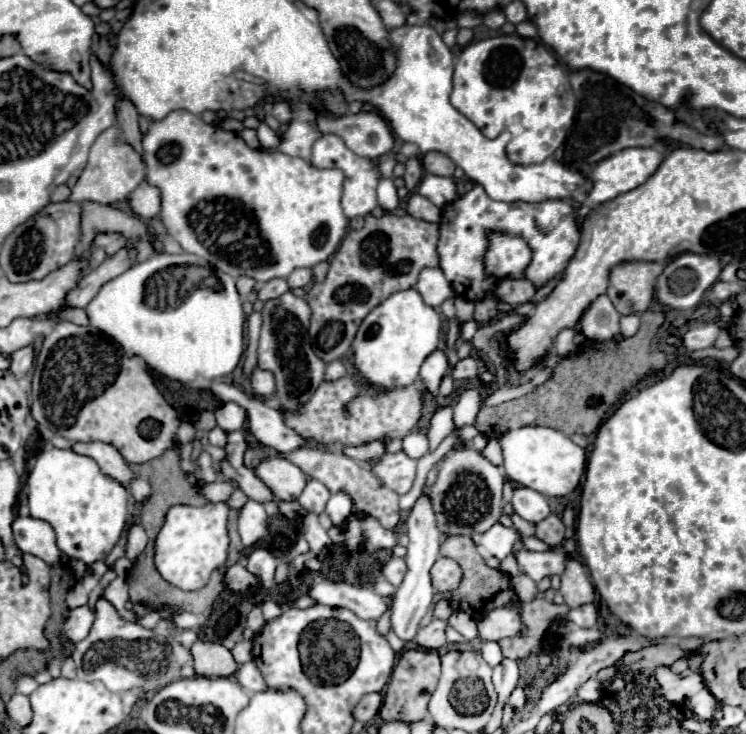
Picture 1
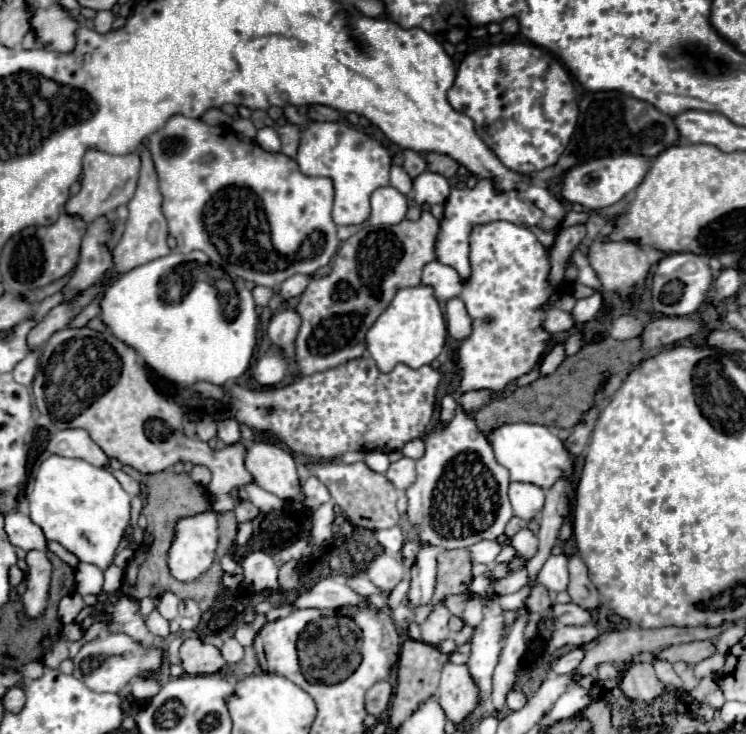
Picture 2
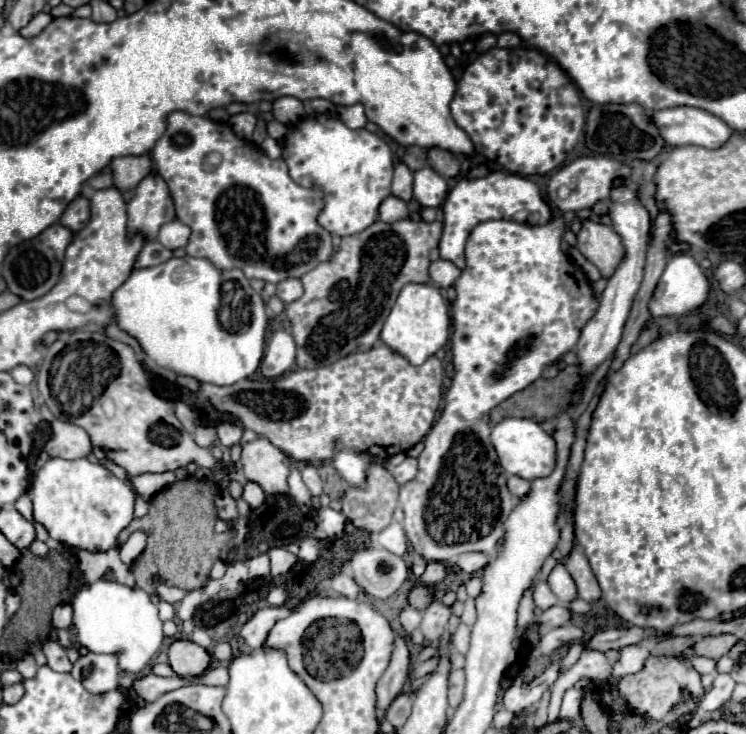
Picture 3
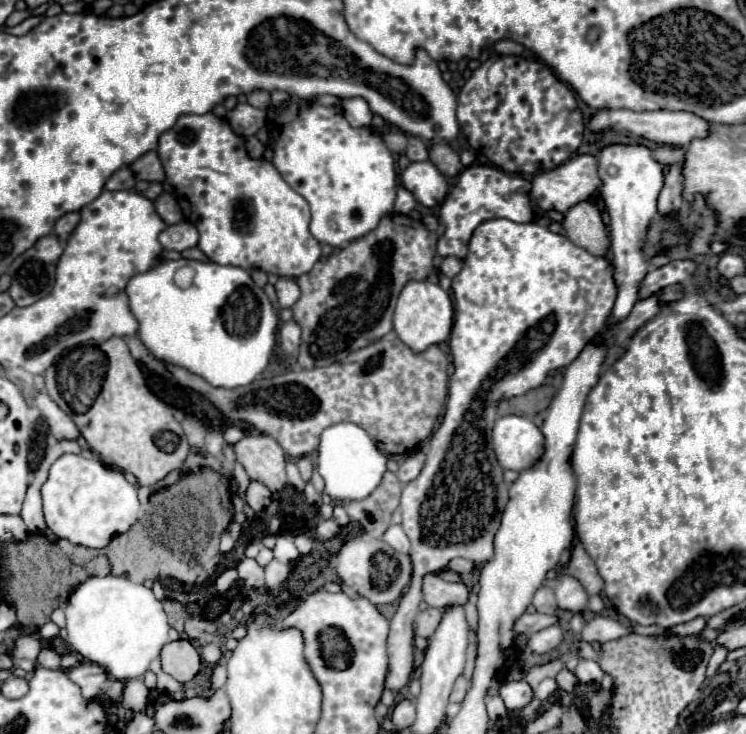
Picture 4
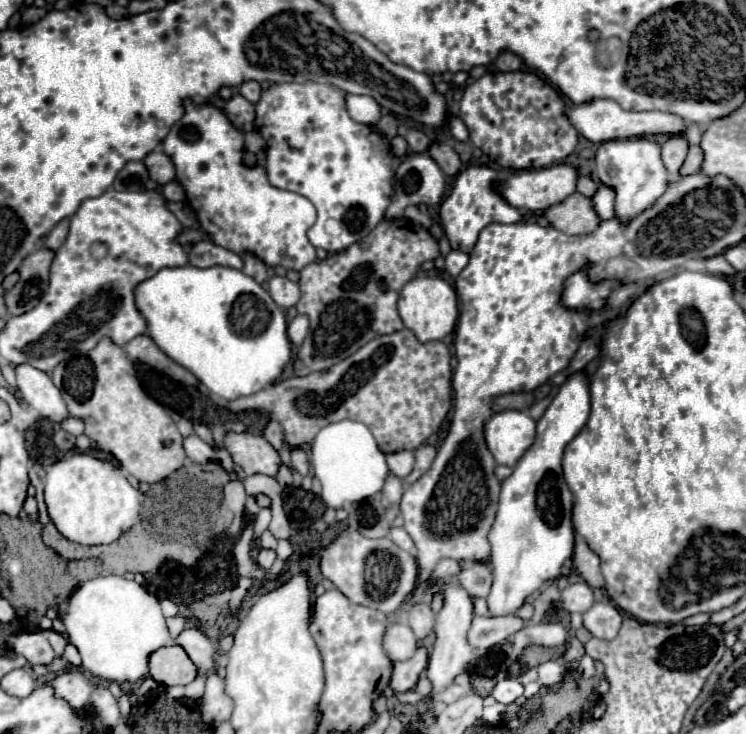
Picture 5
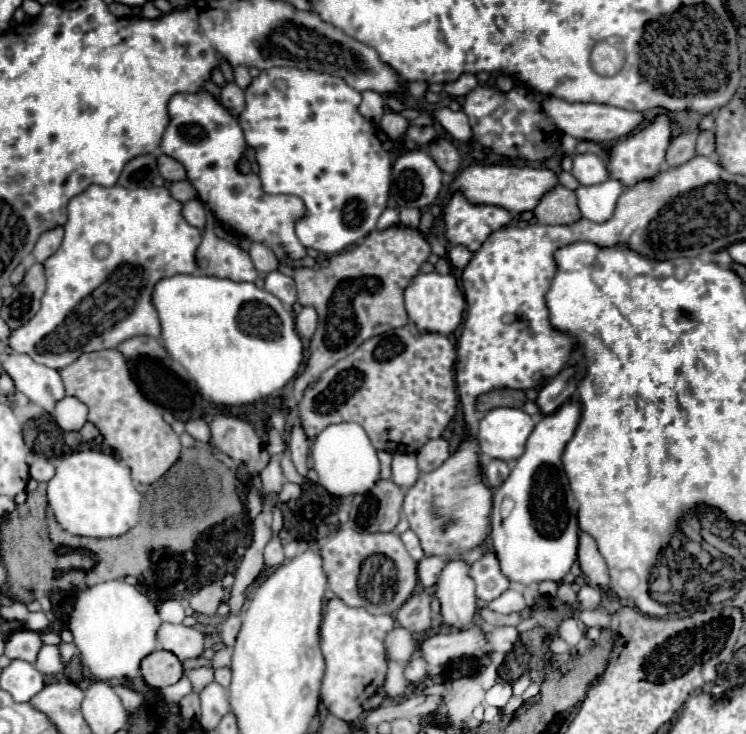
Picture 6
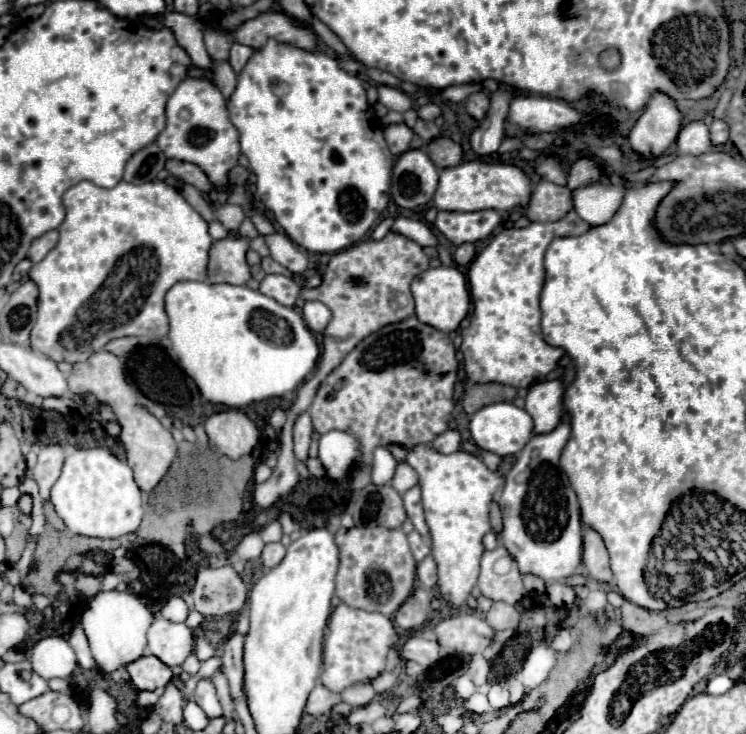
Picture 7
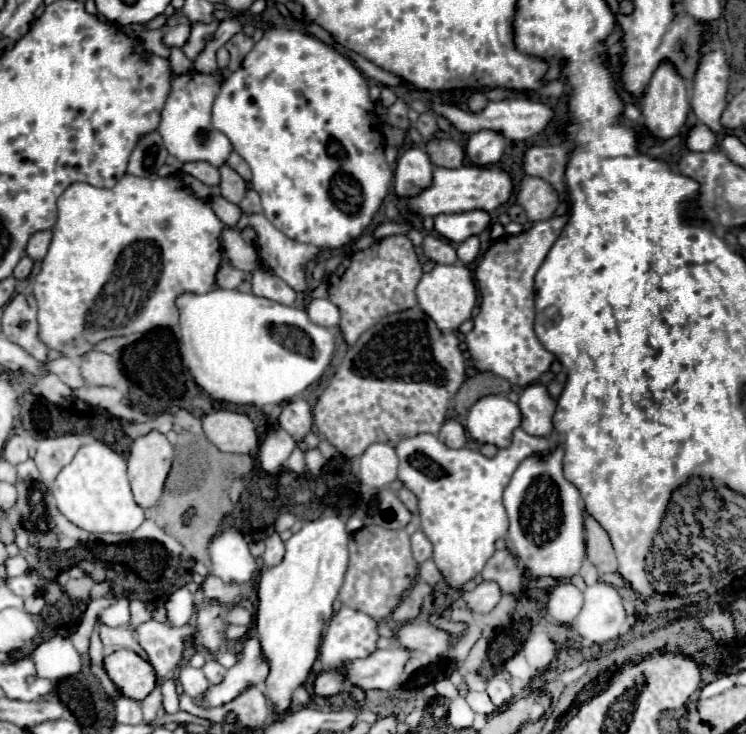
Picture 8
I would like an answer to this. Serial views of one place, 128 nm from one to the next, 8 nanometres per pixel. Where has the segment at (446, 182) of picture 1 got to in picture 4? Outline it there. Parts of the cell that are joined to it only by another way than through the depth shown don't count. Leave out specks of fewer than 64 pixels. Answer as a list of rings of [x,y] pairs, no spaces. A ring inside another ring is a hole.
[[[412,162],[400,176],[400,186],[412,192],[412,196],[428,208],[442,204],[448,194],[448,184],[438,168],[430,162]]]

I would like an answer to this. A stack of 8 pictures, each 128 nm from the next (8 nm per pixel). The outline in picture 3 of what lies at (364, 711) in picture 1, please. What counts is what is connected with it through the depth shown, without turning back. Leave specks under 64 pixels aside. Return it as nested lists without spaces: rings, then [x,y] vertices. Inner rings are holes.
[[[396,636],[390,664],[388,664],[386,672],[382,674],[382,678],[378,680],[378,688],[376,688],[378,704],[376,706],[386,710],[394,702],[394,698],[404,690],[408,678],[410,678],[408,644],[406,644],[406,640],[402,636]]]

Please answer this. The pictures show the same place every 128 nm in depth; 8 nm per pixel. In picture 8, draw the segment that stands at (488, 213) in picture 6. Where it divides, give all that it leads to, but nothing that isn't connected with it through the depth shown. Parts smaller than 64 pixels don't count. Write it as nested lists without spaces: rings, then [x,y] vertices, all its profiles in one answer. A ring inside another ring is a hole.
[[[458,212],[458,214],[438,214],[434,218],[436,232],[450,242],[464,242],[468,236],[480,234],[490,224],[486,212]]]

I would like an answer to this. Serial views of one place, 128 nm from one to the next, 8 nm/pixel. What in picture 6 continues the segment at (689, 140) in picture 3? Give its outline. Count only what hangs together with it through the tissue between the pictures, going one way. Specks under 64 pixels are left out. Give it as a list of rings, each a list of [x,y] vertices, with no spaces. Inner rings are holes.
[[[546,98],[540,102],[540,110],[542,114],[546,114],[554,126],[564,132],[570,134],[578,140],[592,140],[592,142],[612,142],[616,138],[628,136],[640,122],[642,122],[642,114],[640,112],[630,112],[630,110],[622,110],[622,108],[614,108],[614,106],[604,106],[604,104],[572,104],[560,98]]]

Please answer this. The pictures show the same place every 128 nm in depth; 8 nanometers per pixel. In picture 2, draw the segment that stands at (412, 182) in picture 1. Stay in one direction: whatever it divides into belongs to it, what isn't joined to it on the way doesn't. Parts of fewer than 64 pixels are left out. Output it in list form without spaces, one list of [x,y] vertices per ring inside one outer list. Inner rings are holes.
[[[404,150],[404,170],[408,172],[408,176],[416,178],[420,172],[426,170],[426,160],[422,154],[414,152],[414,150]]]

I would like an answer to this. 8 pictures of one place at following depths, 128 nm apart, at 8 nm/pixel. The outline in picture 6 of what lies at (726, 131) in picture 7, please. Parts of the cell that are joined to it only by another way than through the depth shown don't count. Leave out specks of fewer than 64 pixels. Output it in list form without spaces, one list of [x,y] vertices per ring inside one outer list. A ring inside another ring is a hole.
[[[702,130],[698,136],[698,144],[696,144],[696,154],[702,156],[714,156],[716,150],[716,134],[710,130]]]

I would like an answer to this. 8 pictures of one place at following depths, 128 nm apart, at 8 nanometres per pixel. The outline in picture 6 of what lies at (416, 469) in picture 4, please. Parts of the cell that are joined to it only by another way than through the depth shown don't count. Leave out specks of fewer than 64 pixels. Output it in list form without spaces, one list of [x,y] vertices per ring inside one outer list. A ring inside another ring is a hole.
[[[444,438],[430,440],[416,454],[418,468],[422,472],[432,472],[432,470],[440,468],[440,464],[444,464],[444,460],[448,460],[448,456],[450,456],[450,444],[448,444],[448,440],[444,440]]]

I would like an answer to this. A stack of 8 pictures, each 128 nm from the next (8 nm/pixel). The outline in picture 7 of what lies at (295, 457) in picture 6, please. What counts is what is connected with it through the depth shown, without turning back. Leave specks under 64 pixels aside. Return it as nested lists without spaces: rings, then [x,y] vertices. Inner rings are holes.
[[[302,412],[294,422],[294,454],[302,462],[308,458],[310,440],[312,440],[312,420],[308,412]]]

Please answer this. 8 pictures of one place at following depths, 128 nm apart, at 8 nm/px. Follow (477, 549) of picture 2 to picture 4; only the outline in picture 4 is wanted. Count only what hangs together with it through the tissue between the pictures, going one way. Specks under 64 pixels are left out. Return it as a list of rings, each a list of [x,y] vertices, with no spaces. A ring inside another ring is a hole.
[[[456,558],[456,560],[452,560],[450,564],[448,564],[448,570],[454,570],[454,572],[458,572],[458,574],[468,574],[468,572],[472,572],[474,570],[474,562],[470,562],[470,560],[464,560],[464,558]]]

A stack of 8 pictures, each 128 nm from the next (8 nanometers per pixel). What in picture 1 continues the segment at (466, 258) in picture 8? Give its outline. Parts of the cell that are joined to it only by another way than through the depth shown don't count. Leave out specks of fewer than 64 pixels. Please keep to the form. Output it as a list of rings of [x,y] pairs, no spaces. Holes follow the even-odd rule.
[[[424,268],[420,272],[416,290],[424,296],[424,302],[434,308],[444,304],[448,298],[456,296],[452,292],[452,284],[446,280],[446,276],[440,268]]]

